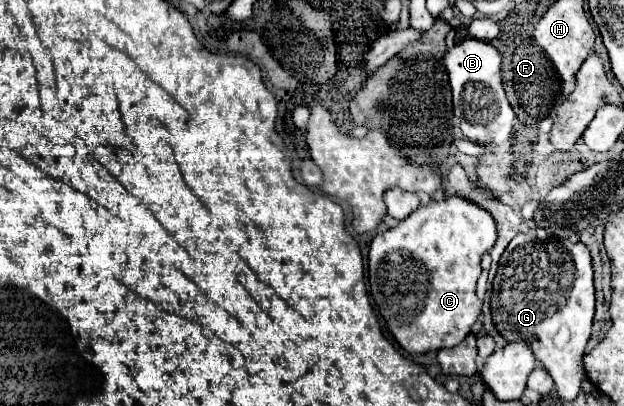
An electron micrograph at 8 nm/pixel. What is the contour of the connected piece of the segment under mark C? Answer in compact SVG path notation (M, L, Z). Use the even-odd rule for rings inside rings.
M454 195L418 207L394 229L378 233L368 253L370 295L394 341L406 353L428 353L458 345L480 315L476 281L480 257L492 249L496 225L488 211Z

